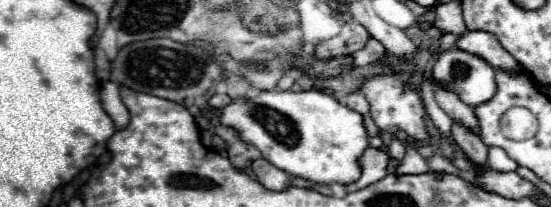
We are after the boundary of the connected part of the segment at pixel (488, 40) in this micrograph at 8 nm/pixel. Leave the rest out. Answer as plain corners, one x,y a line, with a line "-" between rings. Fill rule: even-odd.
465,32
459,38
457,48
481,56
493,68
503,68
503,70
509,70
509,72
521,70
517,60
513,60
513,56
509,56
509,52
505,52
505,48
501,48
499,40
489,32

